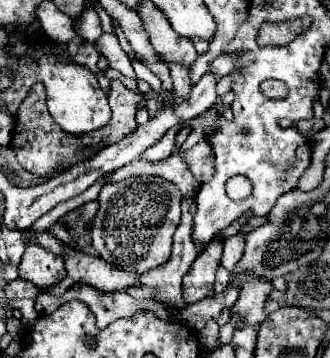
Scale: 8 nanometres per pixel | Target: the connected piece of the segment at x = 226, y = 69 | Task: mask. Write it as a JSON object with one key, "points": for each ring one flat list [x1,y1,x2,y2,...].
{"points":[[220,55,220,57,216,57,212,63,210,63,210,73,216,73,216,77,218,79,222,79,226,73,230,73,232,69,234,69,234,65,236,65,236,61,234,61,234,57,224,57,224,55]]}

